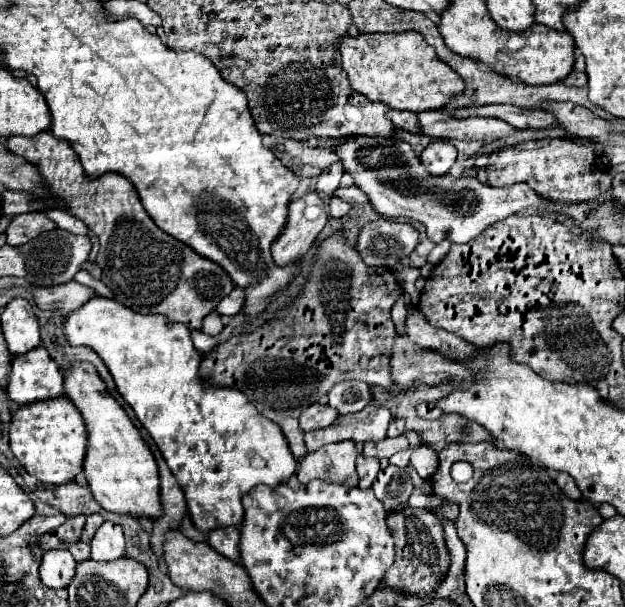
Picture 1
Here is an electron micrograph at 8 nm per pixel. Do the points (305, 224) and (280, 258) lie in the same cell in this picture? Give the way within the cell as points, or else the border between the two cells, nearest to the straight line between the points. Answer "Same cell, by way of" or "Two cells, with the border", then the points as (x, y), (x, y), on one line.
Same cell, by way of (297, 244)

